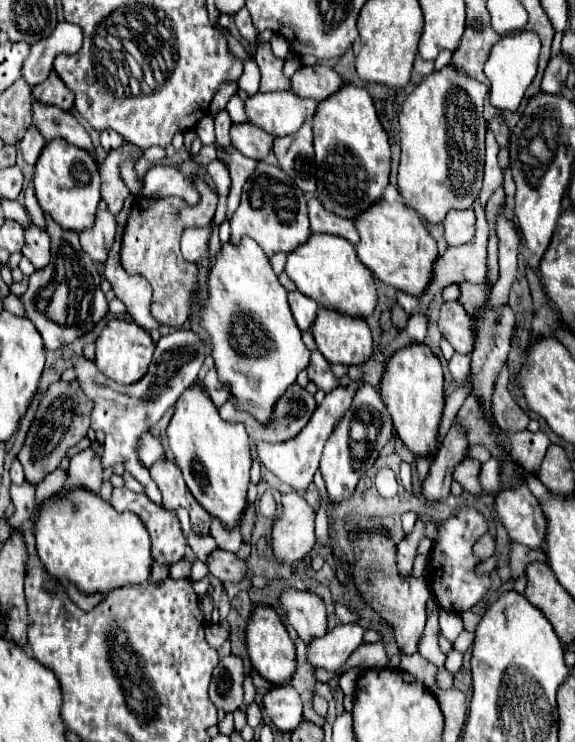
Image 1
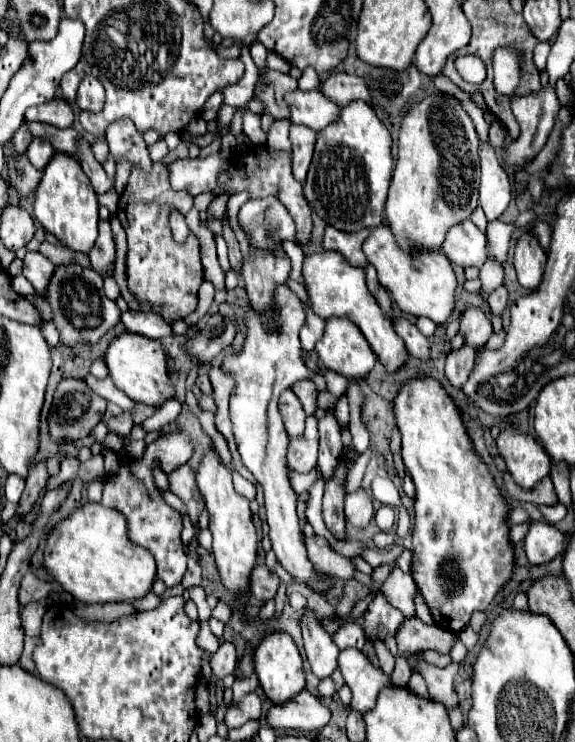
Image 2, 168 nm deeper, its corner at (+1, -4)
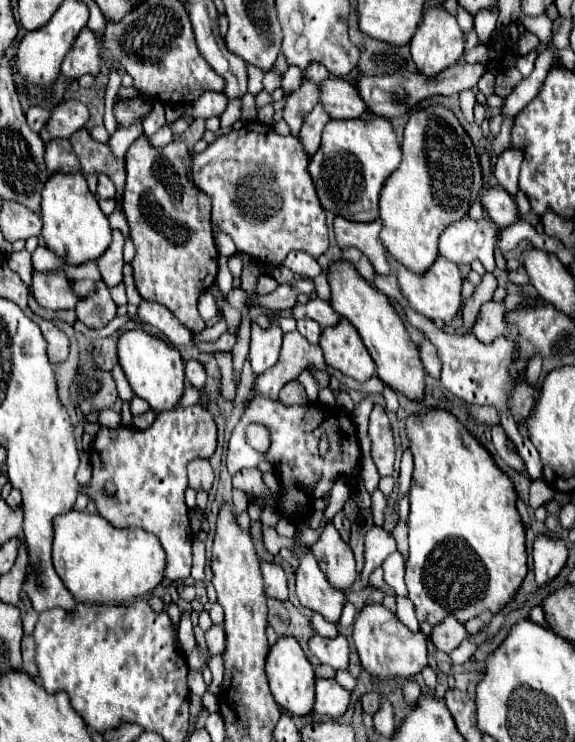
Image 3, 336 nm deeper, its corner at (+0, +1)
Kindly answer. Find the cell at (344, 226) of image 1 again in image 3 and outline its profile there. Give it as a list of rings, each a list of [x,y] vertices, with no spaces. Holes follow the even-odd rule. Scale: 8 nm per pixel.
[[[335,217],[335,237],[339,249],[359,249],[363,255],[369,257],[375,271],[381,275],[389,275],[389,263],[385,255],[385,247],[379,239],[381,233],[381,221],[375,219],[371,223],[353,223],[343,217]]]

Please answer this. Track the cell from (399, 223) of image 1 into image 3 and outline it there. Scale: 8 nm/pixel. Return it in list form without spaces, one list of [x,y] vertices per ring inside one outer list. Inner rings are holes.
[[[389,257],[389,263],[391,263],[391,269],[395,271],[395,277],[399,281],[399,289],[403,293],[403,297],[407,299],[409,307],[429,319],[441,319],[441,321],[451,321],[457,313],[459,313],[459,307],[461,307],[461,275],[459,275],[459,269],[453,261],[447,261],[445,257],[437,257],[435,263],[425,271],[425,273],[413,273],[409,271],[405,265],[401,265],[397,259]]]

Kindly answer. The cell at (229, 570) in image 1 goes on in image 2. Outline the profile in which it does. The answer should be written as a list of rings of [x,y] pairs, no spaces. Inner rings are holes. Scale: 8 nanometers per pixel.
[[[258,564],[252,570],[252,578],[250,580],[252,580],[252,586],[250,586],[252,596],[258,598],[258,600],[262,600],[262,602],[268,602],[268,600],[274,598],[278,582],[280,582],[278,576],[268,570],[266,564]]]

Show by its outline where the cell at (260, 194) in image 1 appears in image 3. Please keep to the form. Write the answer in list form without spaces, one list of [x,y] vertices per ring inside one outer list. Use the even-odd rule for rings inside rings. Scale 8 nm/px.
[[[267,317],[269,327],[263,329],[259,325],[251,327],[251,351],[249,359],[253,365],[253,371],[259,375],[273,367],[279,361],[279,351],[281,351],[281,339],[283,331],[279,327],[277,317]]]

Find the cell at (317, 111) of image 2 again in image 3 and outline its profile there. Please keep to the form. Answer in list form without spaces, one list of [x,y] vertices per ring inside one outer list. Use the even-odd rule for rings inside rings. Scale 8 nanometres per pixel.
[[[337,77],[321,81],[317,95],[319,95],[317,101],[323,105],[331,119],[355,119],[367,111],[357,89],[349,81]]]

